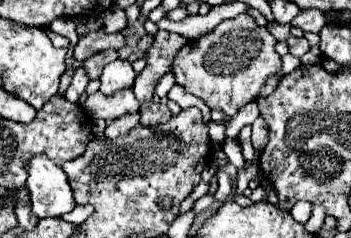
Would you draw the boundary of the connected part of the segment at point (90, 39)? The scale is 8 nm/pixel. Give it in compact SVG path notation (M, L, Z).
M94 30L94 32L88 32L84 36L80 36L76 48L74 48L74 60L78 62L84 62L86 58L106 50L106 48L114 48L114 50L120 50L122 46L126 46L124 42L124 36L118 32L118 34L108 34L104 30Z

